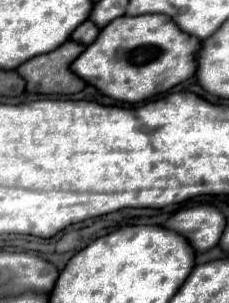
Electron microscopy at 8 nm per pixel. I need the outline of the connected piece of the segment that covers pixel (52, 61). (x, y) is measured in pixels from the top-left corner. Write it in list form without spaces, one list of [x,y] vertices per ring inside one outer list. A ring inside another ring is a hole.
[[[67,41],[63,47],[33,57],[19,65],[17,73],[27,81],[29,93],[63,93],[73,95],[85,87],[85,81],[71,71],[71,63],[81,55],[85,45]]]

